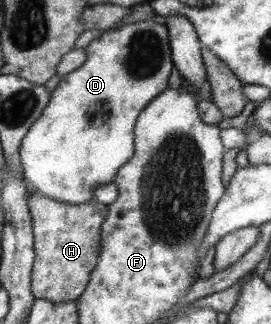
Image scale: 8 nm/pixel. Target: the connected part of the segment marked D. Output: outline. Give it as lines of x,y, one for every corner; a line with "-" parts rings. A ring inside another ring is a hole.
155,19
111,28
95,37
86,49
86,62
59,80
51,93
48,108
28,131
20,147
24,177
29,186
51,199
70,204
93,199
93,191
99,185
112,182
120,167
132,158
135,121
153,99
169,88
169,75
175,64
168,27

